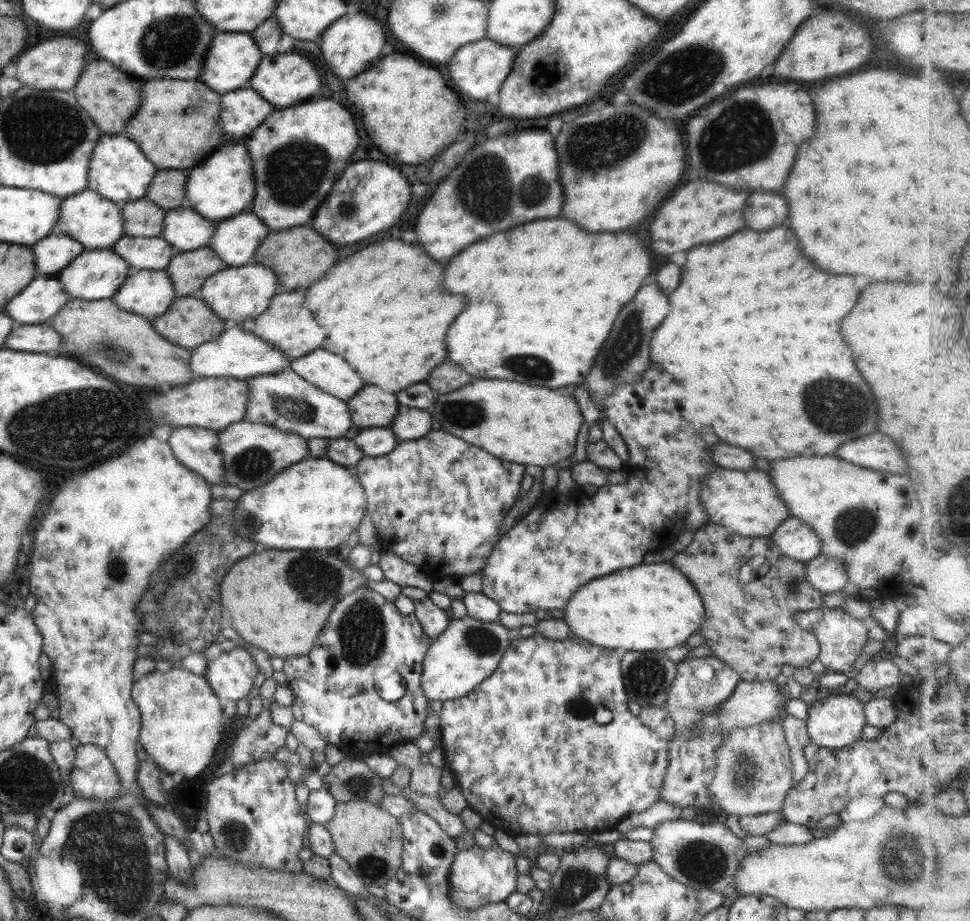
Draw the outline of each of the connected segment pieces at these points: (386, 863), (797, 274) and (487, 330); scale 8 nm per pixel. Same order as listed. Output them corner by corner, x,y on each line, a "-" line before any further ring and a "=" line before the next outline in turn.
363,800
336,803
333,816
329,822
324,824
324,827
330,835
334,854
347,862
350,869
363,881
363,884
383,887
397,874
402,855
401,827
398,819
379,808
377,804
=
781,226
771,228
769,232
759,232
759,234
753,230
741,230
741,232
735,232
733,236
725,238
723,242
691,248
687,252
685,264
681,266
679,286
667,296
669,312
663,318
663,322
657,326
657,330
653,332
653,338
649,344
649,363
655,364
655,368
659,368
659,372
667,372
671,376
671,380
675,380
675,384
683,384
683,390
687,392
687,396
691,396
691,400
687,400
687,402
695,404
693,406
693,412
697,412
695,416
705,416
703,420
707,420
707,428
717,428
715,436
719,436
719,442
739,446
765,460
831,454
845,440
853,440
855,436
873,432
875,420
877,420
871,390
867,390
867,384
861,380
859,372
855,370
855,366
851,362
851,354
847,352
847,348
839,336
839,318
847,316
847,312
853,308
853,304
857,300
857,290
853,288
853,278
819,272
813,264
807,264
797,252
799,252
797,240
795,240
793,232
787,228
781,228
=
561,218
533,220
529,224
521,224
511,230
505,230
505,232
495,232
495,234
467,246
459,254
455,254
443,272
443,282
441,282
443,288
451,294
463,294
467,298
465,310
451,322
451,326
445,332
447,334
445,336
447,360
457,364
469,376
473,370
475,378
503,378
503,380
513,380
513,382
521,382
521,384
529,384
529,386
545,386
545,388
582,384
585,374
591,366
591,360
599,352
599,344
607,338
611,320
617,316
619,308
627,300
633,298
635,290
641,286
641,282
647,274
649,274
649,258
643,252
643,248
635,242
635,238
631,238
629,234
619,234
619,232
615,232
615,234
585,234
579,228
575,228
575,224
571,224
569,220
561,220

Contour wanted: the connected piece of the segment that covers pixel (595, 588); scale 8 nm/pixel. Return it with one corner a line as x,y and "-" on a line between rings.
669,562
638,564
637,566
630,566
629,568
622,568
611,574
594,578
587,581
584,585
575,589
575,592
568,598
568,601
562,608
564,623
567,625
568,632
587,642
599,646
601,648
622,648
624,651
664,651
667,648
681,645
681,642
695,630
703,620
703,603
699,598
698,592
693,588
693,585
681,574
676,568
671,568

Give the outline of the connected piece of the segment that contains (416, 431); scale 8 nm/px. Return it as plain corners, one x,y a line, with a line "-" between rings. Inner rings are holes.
403,406
398,408
389,426
396,436
397,443
418,439
431,430
432,418
429,412
421,412
417,408
415,410
403,408

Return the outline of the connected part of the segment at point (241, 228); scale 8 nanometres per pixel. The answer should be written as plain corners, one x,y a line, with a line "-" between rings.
247,210
216,222
208,246
227,267
238,267
251,261
255,248
269,233
261,220

